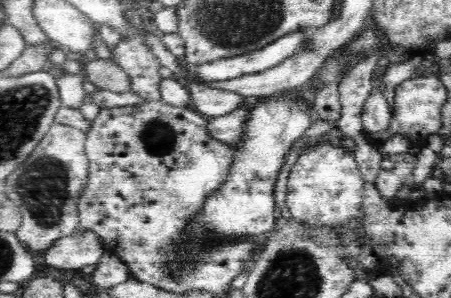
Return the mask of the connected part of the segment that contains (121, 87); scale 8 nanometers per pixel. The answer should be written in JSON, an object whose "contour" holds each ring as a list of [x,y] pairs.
{"contour":[[[84,60],[82,73],[96,87],[114,92],[129,92],[128,75],[112,60]]]}

